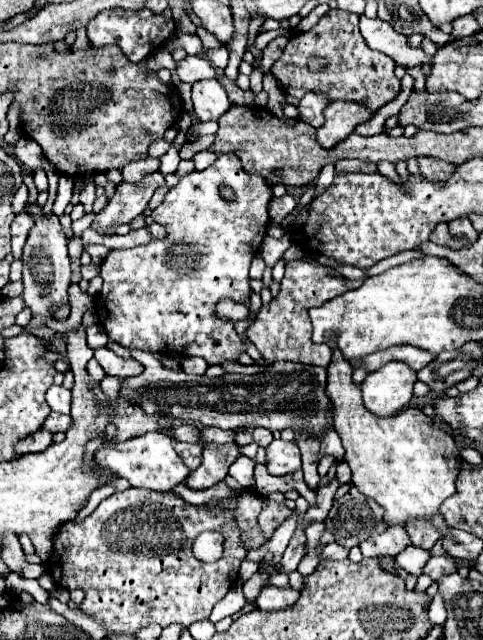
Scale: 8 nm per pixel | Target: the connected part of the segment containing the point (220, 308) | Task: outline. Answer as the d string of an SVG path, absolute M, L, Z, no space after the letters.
M220 300L220 304L216 306L216 314L222 320L232 320L236 324L242 320L242 306L236 304L234 300Z

